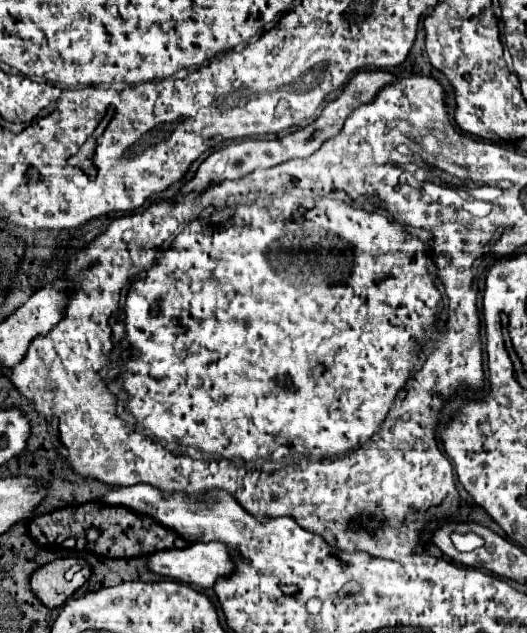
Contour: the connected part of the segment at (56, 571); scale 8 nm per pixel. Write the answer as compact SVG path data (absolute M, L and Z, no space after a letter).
M58 558L54 562L48 562L46 566L38 568L30 576L30 588L32 594L46 606L46 608L56 608L62 606L62 602L74 594L76 588L80 588L88 576L90 568L82 568L80 572L74 574L72 580L66 580L64 574L70 566L78 564L80 560L76 558Z

